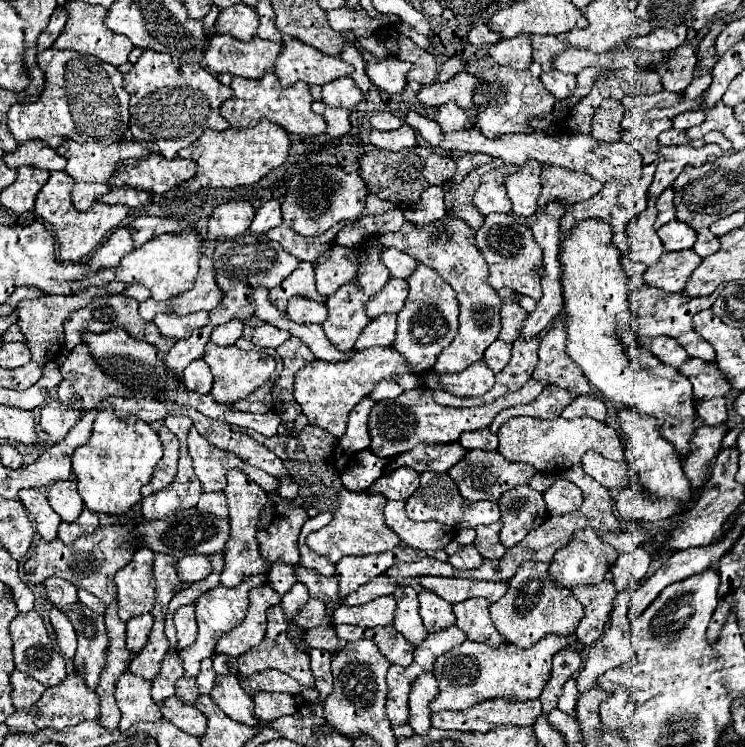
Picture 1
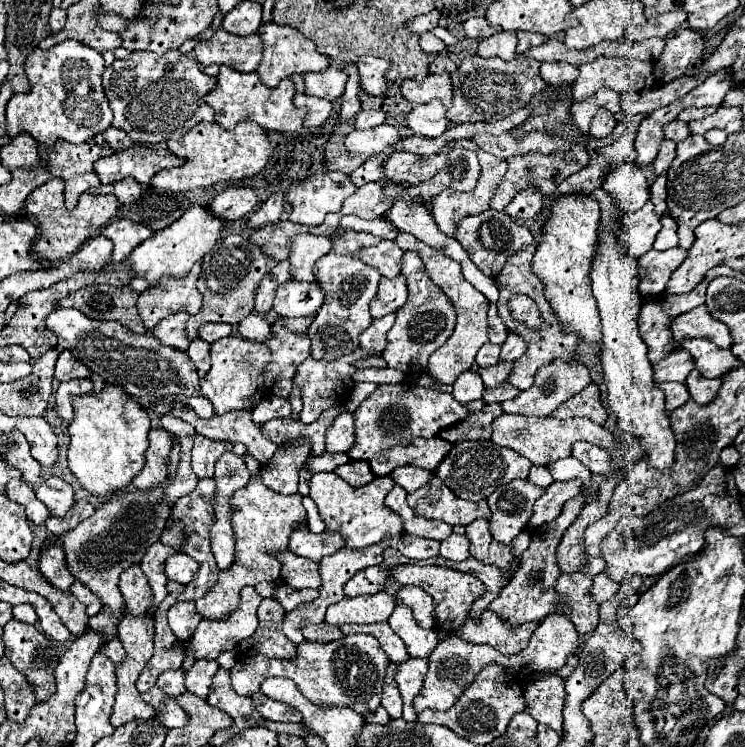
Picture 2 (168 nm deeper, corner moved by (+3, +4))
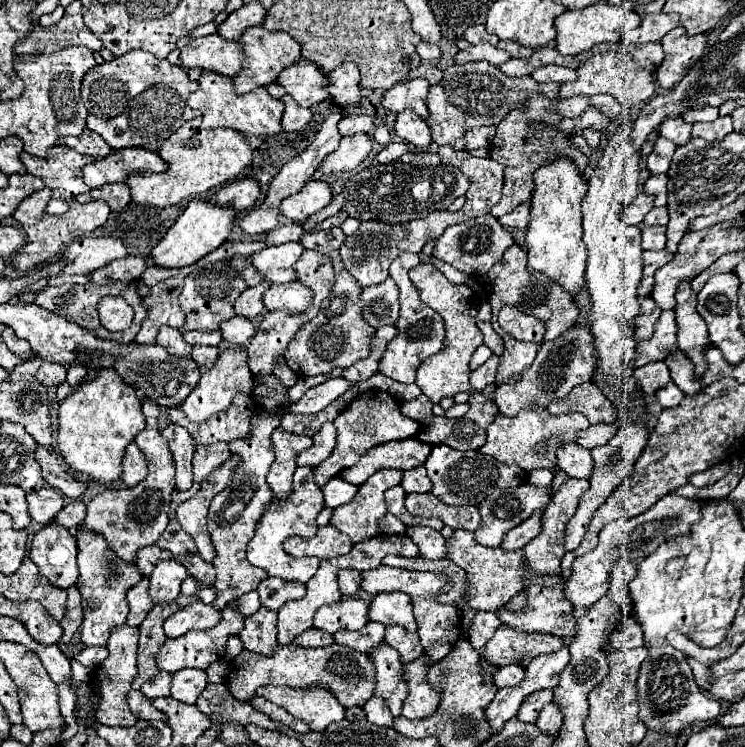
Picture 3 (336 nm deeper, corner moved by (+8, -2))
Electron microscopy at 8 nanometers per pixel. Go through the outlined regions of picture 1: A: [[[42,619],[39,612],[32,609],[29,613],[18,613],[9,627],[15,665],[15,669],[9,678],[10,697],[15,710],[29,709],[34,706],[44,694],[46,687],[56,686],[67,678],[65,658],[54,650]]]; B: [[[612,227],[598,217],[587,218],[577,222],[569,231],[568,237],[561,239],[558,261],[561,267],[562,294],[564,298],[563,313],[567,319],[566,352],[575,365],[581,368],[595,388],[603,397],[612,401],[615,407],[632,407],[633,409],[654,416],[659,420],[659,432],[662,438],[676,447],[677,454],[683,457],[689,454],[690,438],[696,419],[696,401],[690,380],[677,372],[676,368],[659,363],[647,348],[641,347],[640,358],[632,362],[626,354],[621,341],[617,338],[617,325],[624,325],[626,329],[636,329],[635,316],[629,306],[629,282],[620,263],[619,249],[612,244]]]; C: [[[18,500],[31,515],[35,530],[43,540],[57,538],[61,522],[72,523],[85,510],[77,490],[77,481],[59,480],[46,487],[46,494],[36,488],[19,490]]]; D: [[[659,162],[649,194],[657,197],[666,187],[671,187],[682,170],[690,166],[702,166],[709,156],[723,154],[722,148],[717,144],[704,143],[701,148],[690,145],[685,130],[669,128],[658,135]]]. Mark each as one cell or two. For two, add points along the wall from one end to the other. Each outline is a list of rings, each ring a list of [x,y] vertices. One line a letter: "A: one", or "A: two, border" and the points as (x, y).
A: two, border (15, 669), (20, 669), (34, 677), (45, 687)
B: one
C: two, border (45, 494), (47, 502), (62, 521)
D: two, border (689, 145), (674, 145), (659, 146)

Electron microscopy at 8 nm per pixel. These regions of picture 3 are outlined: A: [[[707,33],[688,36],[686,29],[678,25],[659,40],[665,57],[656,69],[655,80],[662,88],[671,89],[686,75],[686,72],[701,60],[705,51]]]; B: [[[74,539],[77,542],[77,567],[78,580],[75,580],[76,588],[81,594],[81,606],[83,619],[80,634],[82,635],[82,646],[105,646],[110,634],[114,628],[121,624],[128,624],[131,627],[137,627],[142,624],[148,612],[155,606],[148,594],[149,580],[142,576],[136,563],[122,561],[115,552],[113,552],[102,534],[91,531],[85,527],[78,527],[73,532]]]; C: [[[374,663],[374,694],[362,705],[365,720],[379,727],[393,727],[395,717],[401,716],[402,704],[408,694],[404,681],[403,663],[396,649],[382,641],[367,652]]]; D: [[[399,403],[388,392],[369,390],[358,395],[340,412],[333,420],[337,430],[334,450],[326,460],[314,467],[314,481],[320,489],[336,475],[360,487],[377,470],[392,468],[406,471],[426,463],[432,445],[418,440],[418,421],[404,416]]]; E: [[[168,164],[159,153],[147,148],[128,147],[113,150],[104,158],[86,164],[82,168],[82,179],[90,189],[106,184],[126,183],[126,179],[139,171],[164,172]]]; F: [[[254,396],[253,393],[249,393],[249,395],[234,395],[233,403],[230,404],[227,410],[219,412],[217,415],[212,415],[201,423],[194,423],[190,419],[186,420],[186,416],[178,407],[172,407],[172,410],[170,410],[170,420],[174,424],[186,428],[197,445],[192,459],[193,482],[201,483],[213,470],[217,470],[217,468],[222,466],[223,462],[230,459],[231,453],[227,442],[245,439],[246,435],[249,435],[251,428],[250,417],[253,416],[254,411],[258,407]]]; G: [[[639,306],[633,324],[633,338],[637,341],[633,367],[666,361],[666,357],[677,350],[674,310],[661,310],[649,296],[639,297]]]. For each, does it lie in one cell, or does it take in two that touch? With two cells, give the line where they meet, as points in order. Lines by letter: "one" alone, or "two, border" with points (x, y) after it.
A: one
B: two, border (142, 576), (126, 593), (128, 604), (126, 622)
C: two, border (373, 696), (381, 697), (386, 702), (389, 711), (395, 716)
D: two, border (416, 437), (408, 436), (373, 445), (355, 463), (345, 467), (336, 474)
E: one
F: two, border (226, 442), (217, 441), (197, 445)
G: two, border (663, 310), (654, 324), (652, 334), (648, 338), (637, 341)

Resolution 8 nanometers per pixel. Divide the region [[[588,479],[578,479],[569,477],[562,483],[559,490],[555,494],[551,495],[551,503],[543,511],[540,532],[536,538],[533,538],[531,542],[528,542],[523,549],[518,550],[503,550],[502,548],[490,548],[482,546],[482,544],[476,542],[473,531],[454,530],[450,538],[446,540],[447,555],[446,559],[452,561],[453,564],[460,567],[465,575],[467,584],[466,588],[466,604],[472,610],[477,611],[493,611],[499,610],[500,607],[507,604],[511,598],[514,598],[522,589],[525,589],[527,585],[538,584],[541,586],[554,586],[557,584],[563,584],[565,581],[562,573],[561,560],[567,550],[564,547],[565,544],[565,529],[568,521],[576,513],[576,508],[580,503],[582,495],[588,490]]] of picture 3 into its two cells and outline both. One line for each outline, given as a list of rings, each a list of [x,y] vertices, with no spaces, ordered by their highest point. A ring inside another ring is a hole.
[[[569,477],[562,483],[559,490],[555,494],[551,495],[551,503],[543,511],[540,532],[536,538],[533,538],[531,542],[528,542],[524,546],[527,568],[534,572],[534,575],[543,576],[550,575],[555,576],[562,573],[561,560],[567,550],[564,547],[565,544],[565,529],[568,521],[576,513],[576,508],[580,503],[582,495],[588,490],[588,479],[578,479]]]
[[[454,530],[450,538],[446,540],[446,547],[446,559],[463,570],[467,584],[465,600],[472,610],[496,612],[504,604],[507,604],[511,598],[520,593],[522,589],[525,589],[527,585],[554,586],[563,584],[563,581],[565,581],[561,573],[555,576],[534,575],[534,572],[527,568],[523,549],[503,550],[499,547],[482,546],[482,544],[476,542],[473,531]]]

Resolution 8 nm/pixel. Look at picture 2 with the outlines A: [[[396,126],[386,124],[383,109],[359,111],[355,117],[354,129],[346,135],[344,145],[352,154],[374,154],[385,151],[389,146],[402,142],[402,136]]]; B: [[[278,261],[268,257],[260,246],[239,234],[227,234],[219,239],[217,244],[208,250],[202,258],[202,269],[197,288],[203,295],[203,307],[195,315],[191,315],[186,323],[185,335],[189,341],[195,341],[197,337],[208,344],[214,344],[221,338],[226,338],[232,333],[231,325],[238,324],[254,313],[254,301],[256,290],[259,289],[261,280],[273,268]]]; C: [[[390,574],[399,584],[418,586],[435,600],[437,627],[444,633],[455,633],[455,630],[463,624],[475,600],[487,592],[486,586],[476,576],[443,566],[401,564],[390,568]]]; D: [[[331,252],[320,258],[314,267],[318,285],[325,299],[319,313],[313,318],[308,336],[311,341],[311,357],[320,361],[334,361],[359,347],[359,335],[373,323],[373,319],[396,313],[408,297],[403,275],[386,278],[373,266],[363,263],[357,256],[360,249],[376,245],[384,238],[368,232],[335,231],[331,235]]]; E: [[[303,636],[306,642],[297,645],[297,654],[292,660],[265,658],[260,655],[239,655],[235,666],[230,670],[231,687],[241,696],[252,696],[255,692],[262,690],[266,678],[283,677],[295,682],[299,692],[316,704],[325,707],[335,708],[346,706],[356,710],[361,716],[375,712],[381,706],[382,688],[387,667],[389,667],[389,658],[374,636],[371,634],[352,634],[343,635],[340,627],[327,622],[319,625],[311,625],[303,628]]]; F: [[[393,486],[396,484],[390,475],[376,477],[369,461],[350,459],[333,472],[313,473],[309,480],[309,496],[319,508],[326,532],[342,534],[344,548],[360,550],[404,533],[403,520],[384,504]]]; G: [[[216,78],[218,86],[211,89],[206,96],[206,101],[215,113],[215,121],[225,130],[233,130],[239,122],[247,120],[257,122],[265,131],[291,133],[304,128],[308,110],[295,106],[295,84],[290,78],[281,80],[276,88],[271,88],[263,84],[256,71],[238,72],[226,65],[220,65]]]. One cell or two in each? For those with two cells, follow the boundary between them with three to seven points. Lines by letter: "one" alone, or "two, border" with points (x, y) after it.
A: two, border (385, 123), (366, 129), (354, 129)
B: two, border (231, 324), (207, 321), (197, 330), (198, 336)
C: one
D: two, border (383, 277), (378, 282), (377, 289), (369, 303), (369, 313), (373, 318)
E: two, border (343, 635), (326, 642), (306, 641)
F: two, border (334, 473), (353, 487), (368, 483), (376, 477)
G: one

